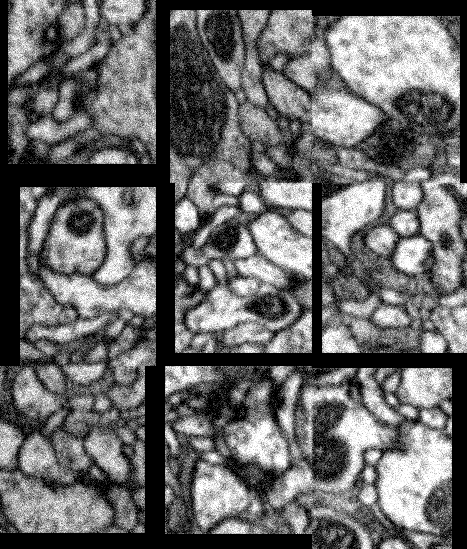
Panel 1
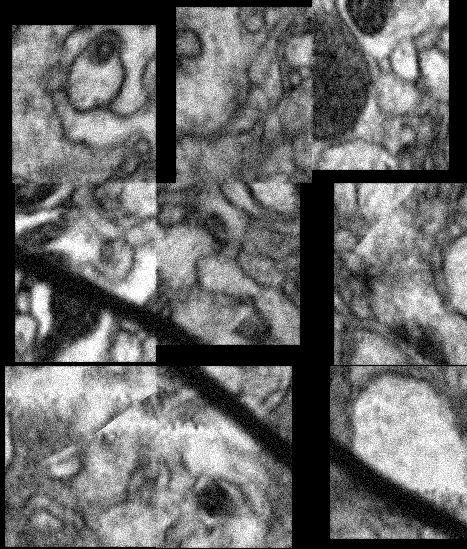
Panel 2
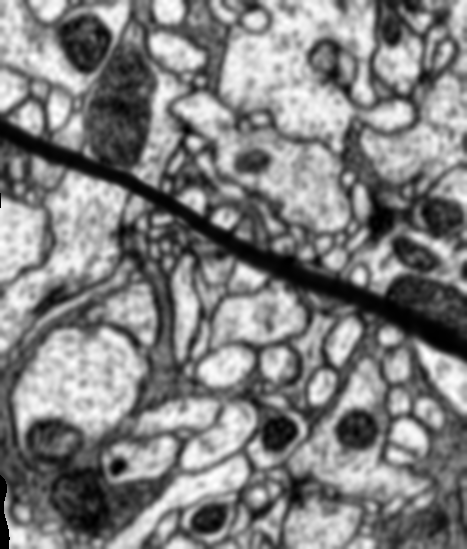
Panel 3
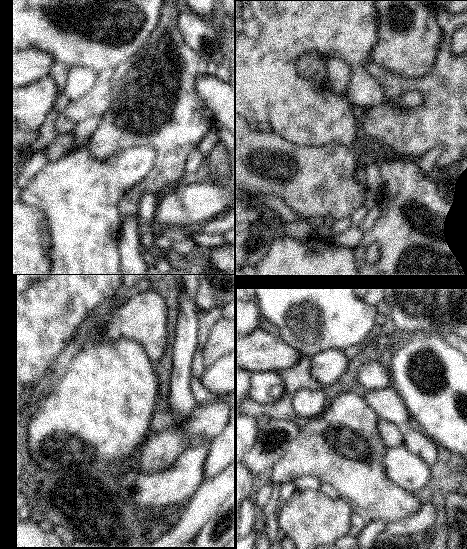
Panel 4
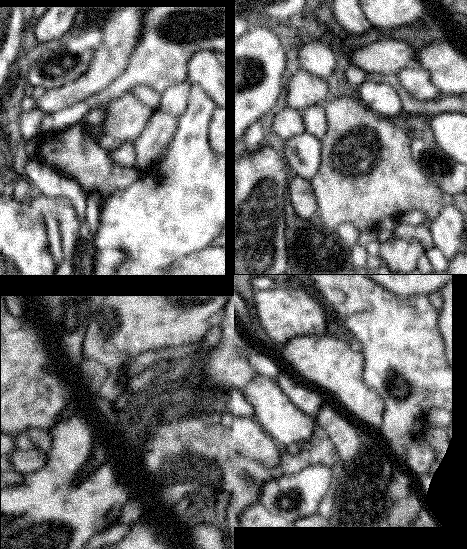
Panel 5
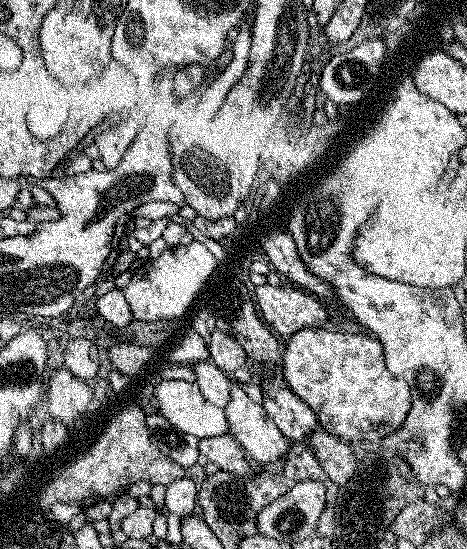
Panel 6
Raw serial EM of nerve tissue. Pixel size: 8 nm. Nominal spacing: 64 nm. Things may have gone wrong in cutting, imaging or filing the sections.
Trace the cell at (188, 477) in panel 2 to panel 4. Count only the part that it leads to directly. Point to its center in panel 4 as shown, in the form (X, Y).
(264, 494)

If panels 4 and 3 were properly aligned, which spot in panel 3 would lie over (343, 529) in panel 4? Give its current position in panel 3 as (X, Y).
(345, 535)

